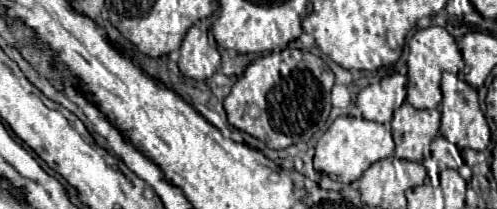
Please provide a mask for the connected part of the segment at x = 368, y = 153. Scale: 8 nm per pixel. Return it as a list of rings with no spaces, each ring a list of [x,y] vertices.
[[[339,117],[317,141],[315,171],[329,175],[333,181],[353,183],[363,175],[367,167],[371,167],[375,161],[391,157],[393,151],[395,151],[395,143],[391,131],[385,125],[367,121],[363,117]]]

